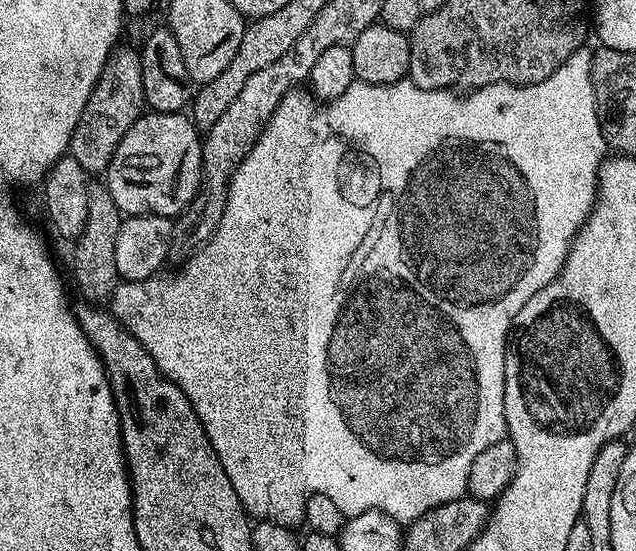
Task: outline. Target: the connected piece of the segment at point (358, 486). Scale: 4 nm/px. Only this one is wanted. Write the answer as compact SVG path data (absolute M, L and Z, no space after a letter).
M584 46L569 54L545 82L536 84L490 84L484 88L476 88L466 94L460 94L455 90L438 88L437 90L421 90L409 78L404 78L392 84L364 84L356 82L349 86L336 100L320 102L307 90L292 90L285 93L277 110L269 118L269 122L259 135L258 142L251 147L249 154L237 166L237 170L231 179L231 185L227 191L227 205L225 214L221 218L221 226L207 240L203 247L191 253L186 260L182 261L180 270L176 276L163 276L156 274L147 280L129 280L120 282L115 288L115 293L109 301L110 311L123 327L127 328L149 350L153 362L162 370L164 376L168 376L177 387L189 398L193 410L197 410L197 418L201 418L201 426L205 426L205 434L209 442L213 442L213 450L217 450L217 458L221 458L221 466L225 466L225 474L229 474L229 482L233 482L233 490L237 490L237 498L243 503L243 508L248 517L256 521L268 520L271 523L280 524L291 528L293 522L303 520L303 505L307 497L312 494L325 494L330 498L337 510L341 510L344 517L350 518L361 514L365 510L376 508L400 522L410 522L421 518L429 510L441 506L445 502L453 502L461 498L467 490L469 478L469 466L473 466L473 458L485 450L485 446L493 446L493 442L504 439L507 436L507 423L505 422L505 350L507 338L525 302L537 294L563 269L565 258L571 249L574 240L587 217L591 215L591 207L595 205L595 198L599 191L599 168L605 159L605 145L599 115L595 105L595 91L591 81L591 57L592 49Z

